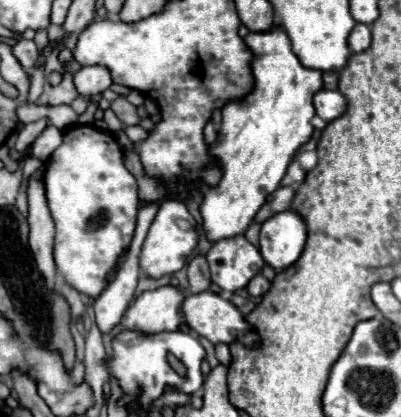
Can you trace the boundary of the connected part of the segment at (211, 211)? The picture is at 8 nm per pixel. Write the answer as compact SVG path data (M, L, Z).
M272 28L262 34L250 32L244 36L244 44L252 52L250 68L254 86L244 98L230 100L222 106L218 140L208 148L208 154L212 156L208 166L214 166L216 162L222 178L216 186L200 184L198 188L202 194L202 228L212 244L244 234L254 214L280 186L296 150L308 142L314 130L310 124L314 116L312 96L322 90L322 74L300 64L284 30Z

